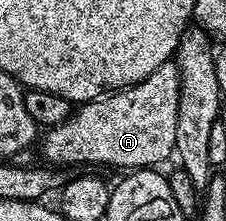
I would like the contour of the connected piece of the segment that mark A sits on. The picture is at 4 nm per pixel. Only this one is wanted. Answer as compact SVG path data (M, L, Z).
M170 61L159 65L159 69L155 73L151 73L143 81L134 83L132 87L126 87L122 90L112 92L108 95L102 95L100 99L91 99L87 103L82 103L67 117L67 121L63 121L59 125L48 128L44 132L43 138L40 140L39 148L50 159L48 162L53 165L65 165L61 163L90 163L90 168L101 169L97 167L125 167L124 169L153 169L161 163L165 158L172 156L175 151L175 124L179 122L179 93L181 92L181 72L177 69L176 62Z

